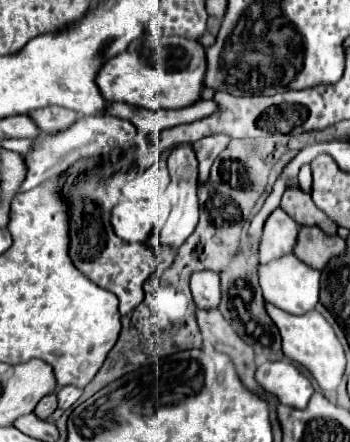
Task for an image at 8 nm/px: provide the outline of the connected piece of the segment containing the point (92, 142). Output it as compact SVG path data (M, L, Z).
M109 114L83 116L71 128L67 128L59 134L53 134L53 136L41 134L35 140L33 150L25 156L25 162L27 162L29 170L27 170L27 178L23 182L23 188L31 190L31 188L39 186L41 182L59 176L61 172L65 172L79 158L105 156L105 154L109 154L117 148L131 148L135 144L135 136L137 136L137 128L133 124L129 124L127 120L119 120L117 116L109 116Z

